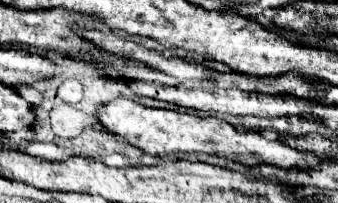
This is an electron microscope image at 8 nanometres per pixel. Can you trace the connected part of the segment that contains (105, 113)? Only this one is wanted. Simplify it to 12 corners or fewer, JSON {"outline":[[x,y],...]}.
{"outline":[[127,98],[97,108],[103,130],[147,154],[213,154],[249,168],[321,164],[219,118]]}

